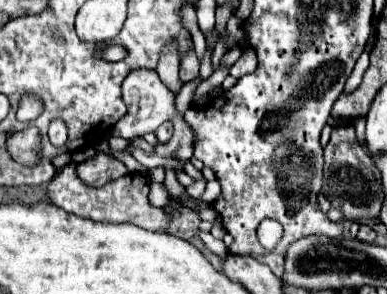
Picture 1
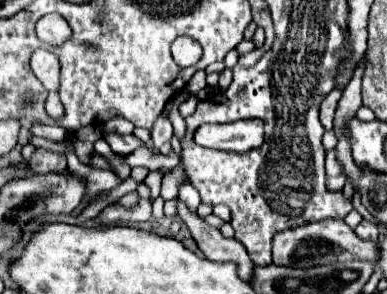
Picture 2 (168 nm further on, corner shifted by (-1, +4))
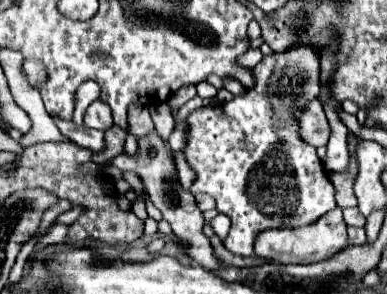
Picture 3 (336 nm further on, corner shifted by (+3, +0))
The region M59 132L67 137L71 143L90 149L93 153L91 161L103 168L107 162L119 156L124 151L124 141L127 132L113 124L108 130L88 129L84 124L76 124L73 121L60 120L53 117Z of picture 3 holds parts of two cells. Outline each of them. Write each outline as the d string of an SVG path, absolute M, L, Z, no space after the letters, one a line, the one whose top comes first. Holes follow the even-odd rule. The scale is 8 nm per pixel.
M53 117L59 132L67 137L71 143L90 149L92 153L103 152L106 149L105 131L88 129L84 124L76 124L73 121L60 120Z
M113 124L105 131L106 149L103 149L103 152L100 153L93 153L91 161L98 164L101 168L105 167L110 159L123 153L126 137L127 132L123 128L116 126L116 124Z

